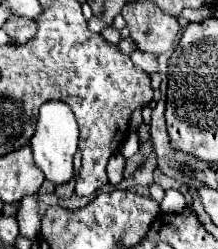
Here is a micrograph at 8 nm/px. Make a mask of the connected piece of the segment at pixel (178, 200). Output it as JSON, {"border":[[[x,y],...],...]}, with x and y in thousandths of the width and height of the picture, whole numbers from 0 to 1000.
{"border":[[[766,763],[757,795],[739,803],[729,827],[739,827],[739,851],[766,859],[766,851],[821,851],[821,843],[839,843],[858,827],[858,811],[849,811],[849,795],[839,795],[839,779],[821,763]]]}

